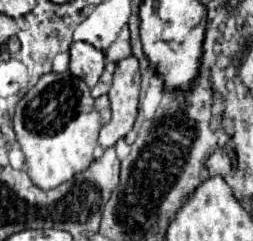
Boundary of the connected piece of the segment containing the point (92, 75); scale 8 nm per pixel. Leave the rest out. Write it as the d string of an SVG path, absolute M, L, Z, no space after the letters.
M74 42L70 46L70 72L84 80L90 88L98 82L104 64L106 64L104 52L96 50L94 46L86 42Z

